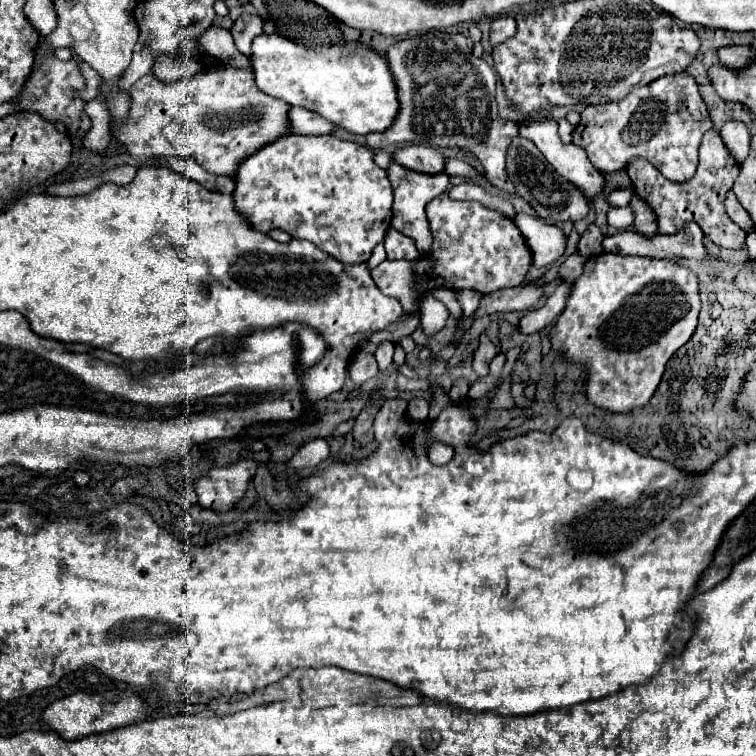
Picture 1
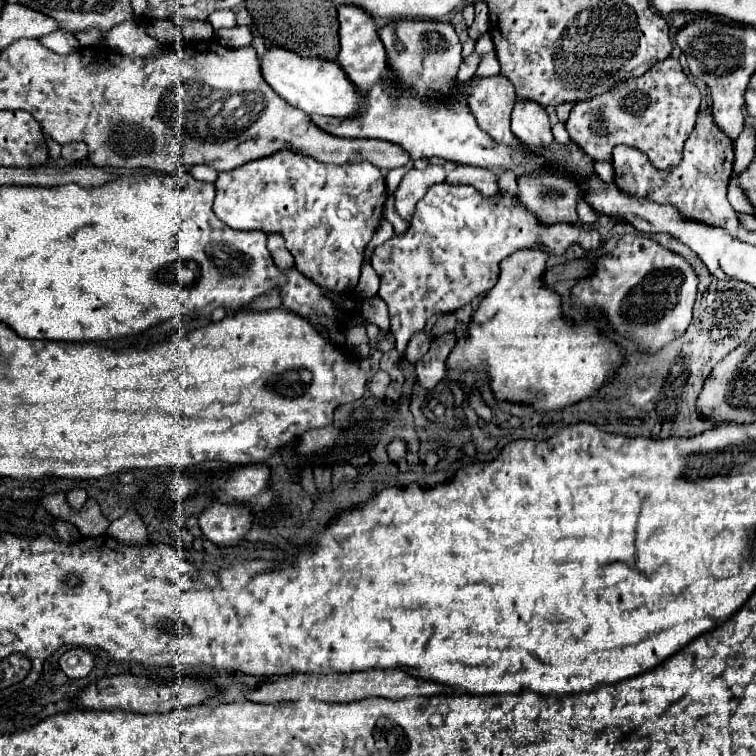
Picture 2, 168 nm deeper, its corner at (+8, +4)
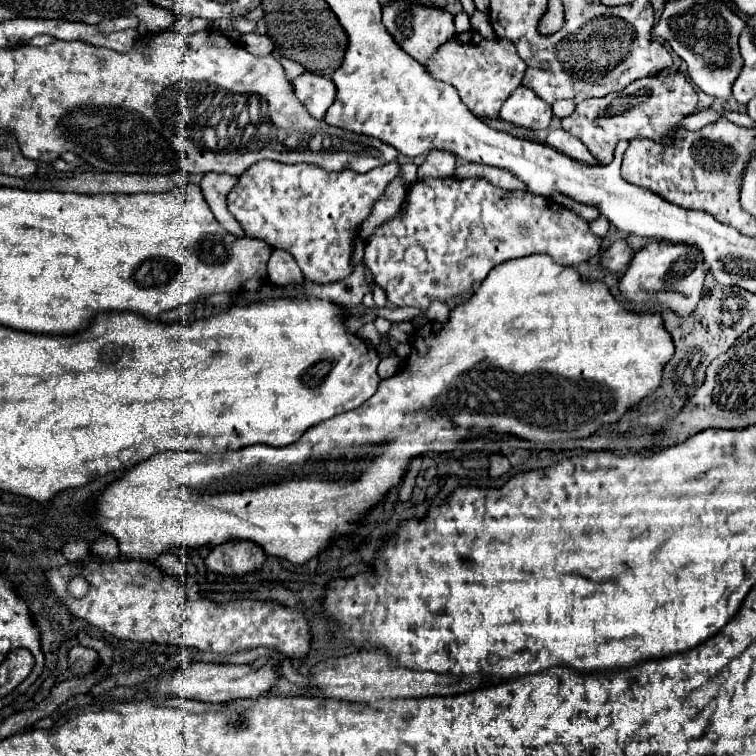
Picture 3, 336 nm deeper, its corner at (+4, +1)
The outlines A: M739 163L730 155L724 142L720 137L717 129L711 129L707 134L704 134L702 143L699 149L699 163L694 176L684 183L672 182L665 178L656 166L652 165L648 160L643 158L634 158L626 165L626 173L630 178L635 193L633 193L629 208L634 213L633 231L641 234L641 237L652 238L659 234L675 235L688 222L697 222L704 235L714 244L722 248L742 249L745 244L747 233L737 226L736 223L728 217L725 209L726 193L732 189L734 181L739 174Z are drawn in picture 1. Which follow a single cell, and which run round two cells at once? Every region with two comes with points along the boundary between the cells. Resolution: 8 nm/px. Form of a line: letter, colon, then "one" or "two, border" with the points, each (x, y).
A: two, border (635, 192), (653, 212), (659, 232)

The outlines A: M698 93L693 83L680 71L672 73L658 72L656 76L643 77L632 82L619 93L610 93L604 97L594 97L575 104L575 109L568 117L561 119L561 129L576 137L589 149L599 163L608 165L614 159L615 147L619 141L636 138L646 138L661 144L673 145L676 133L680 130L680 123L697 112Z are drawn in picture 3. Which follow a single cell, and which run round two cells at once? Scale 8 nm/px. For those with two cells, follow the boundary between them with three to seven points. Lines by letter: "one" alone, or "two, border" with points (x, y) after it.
A: one

